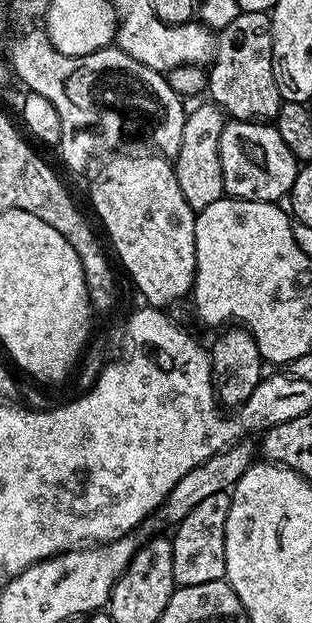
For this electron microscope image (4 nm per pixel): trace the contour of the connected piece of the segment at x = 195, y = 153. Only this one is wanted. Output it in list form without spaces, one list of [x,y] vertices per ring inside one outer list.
[[[204,103],[194,112],[192,109],[186,115],[179,150],[175,157],[179,190],[196,213],[203,211],[207,206],[211,206],[211,202],[222,199],[226,195],[223,186],[223,166],[219,166],[219,138],[223,134],[227,116],[216,104]]]

